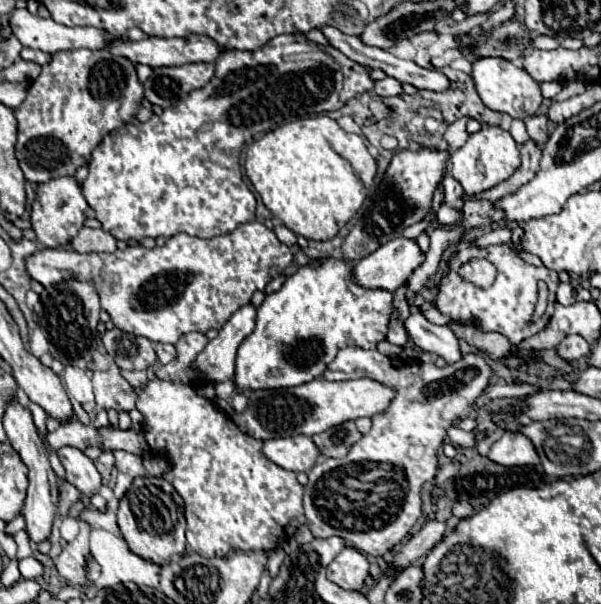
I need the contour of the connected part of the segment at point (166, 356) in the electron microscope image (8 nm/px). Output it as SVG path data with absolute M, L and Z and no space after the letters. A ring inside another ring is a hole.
M155 344L155 352L161 364L169 364L171 360L177 358L177 350L173 344Z

